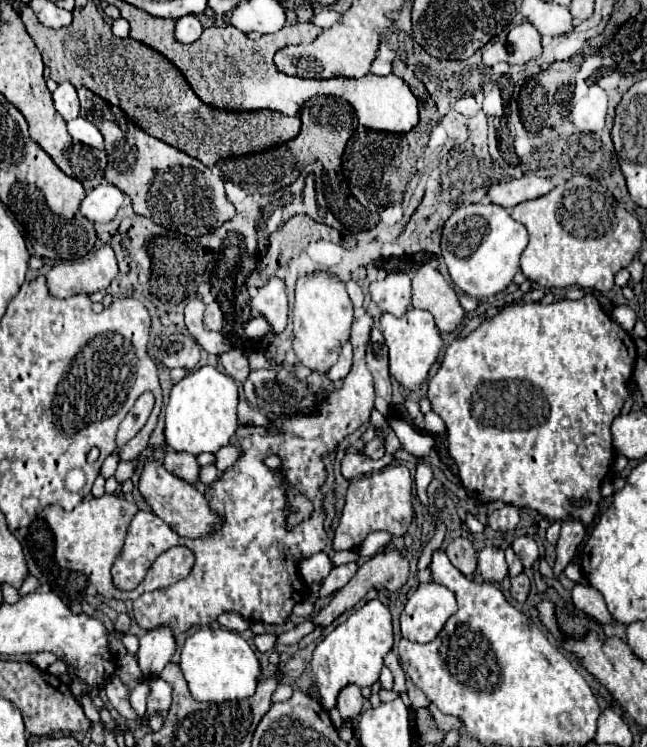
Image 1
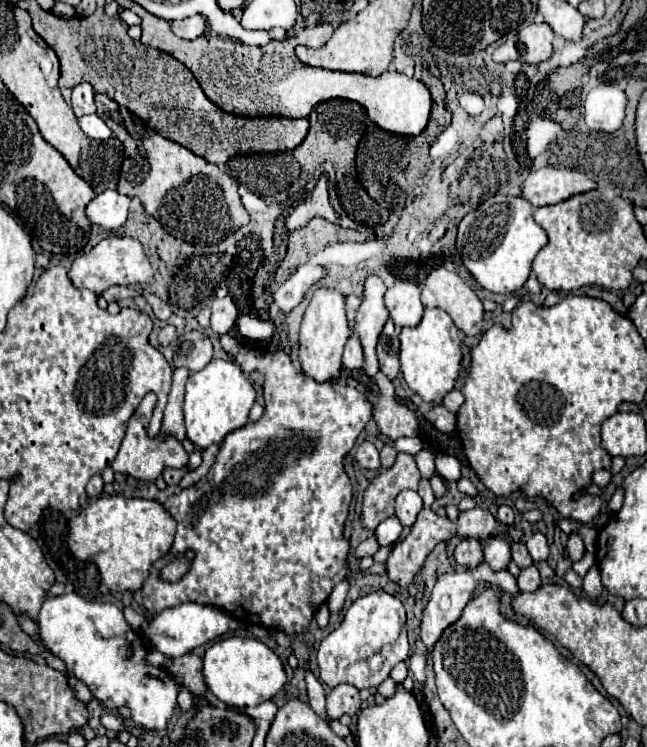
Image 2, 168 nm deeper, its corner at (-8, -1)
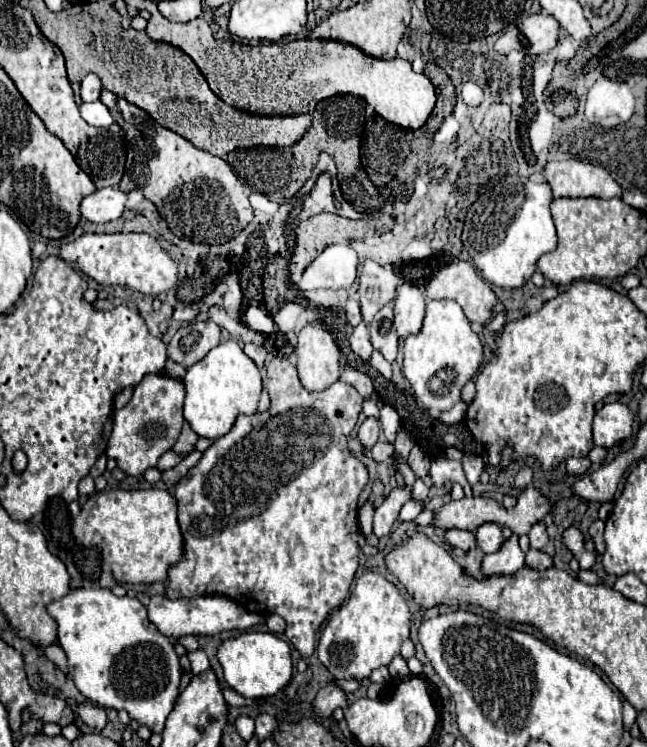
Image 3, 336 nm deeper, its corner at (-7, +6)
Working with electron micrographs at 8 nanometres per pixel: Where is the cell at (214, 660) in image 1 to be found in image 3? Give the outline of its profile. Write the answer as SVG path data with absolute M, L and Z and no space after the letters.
M244 632L236 638L222 642L218 648L218 660L224 670L224 678L238 694L246 698L264 698L280 692L292 678L292 654L288 642L272 632Z

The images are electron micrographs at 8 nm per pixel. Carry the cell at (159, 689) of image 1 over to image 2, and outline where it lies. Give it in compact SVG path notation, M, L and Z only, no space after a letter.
M77 593L47 597L37 617L37 635L43 647L63 659L103 707L127 705L133 711L133 721L145 729L161 731L167 727L177 707L177 687L165 669L145 665L149 649L139 633L127 625L121 609L111 603L85 601Z

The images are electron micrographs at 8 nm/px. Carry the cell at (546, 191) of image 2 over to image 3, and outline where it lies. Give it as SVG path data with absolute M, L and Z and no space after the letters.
M582 160L548 162L546 180L552 186L554 198L614 198L622 196L620 184L600 166Z

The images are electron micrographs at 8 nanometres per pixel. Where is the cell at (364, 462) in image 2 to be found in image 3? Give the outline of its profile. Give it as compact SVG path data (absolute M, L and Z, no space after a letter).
M366 418L358 428L358 438L366 450L370 450L380 436L380 420L378 418Z

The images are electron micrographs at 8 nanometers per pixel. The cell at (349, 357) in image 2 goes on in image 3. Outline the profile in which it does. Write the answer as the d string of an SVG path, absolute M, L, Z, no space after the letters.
M360 322L352 336L350 336L350 348L354 354L358 354L362 360L370 360L372 356L372 342L370 342L370 334L368 334L368 326L364 322Z

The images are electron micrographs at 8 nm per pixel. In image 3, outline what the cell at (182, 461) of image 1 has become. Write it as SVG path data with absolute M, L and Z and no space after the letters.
M150 374L144 376L142 382L136 386L132 400L124 408L114 412L114 428L108 440L106 454L116 460L122 472L126 472L128 476L142 476L148 468L156 466L160 454L174 446L184 424L184 396L186 388L182 380L170 378L166 374Z

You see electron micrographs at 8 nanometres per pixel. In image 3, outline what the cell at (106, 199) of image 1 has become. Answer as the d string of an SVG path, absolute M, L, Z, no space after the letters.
M102 188L86 196L80 204L82 218L90 222L110 222L122 216L126 194L118 188Z

